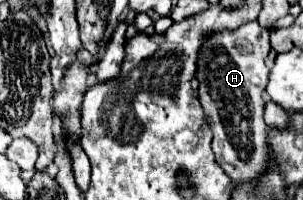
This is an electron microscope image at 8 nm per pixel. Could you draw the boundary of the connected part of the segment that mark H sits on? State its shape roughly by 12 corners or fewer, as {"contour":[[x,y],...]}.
{"contour":[[269,29],[207,37],[199,101],[233,183],[267,167]]}

